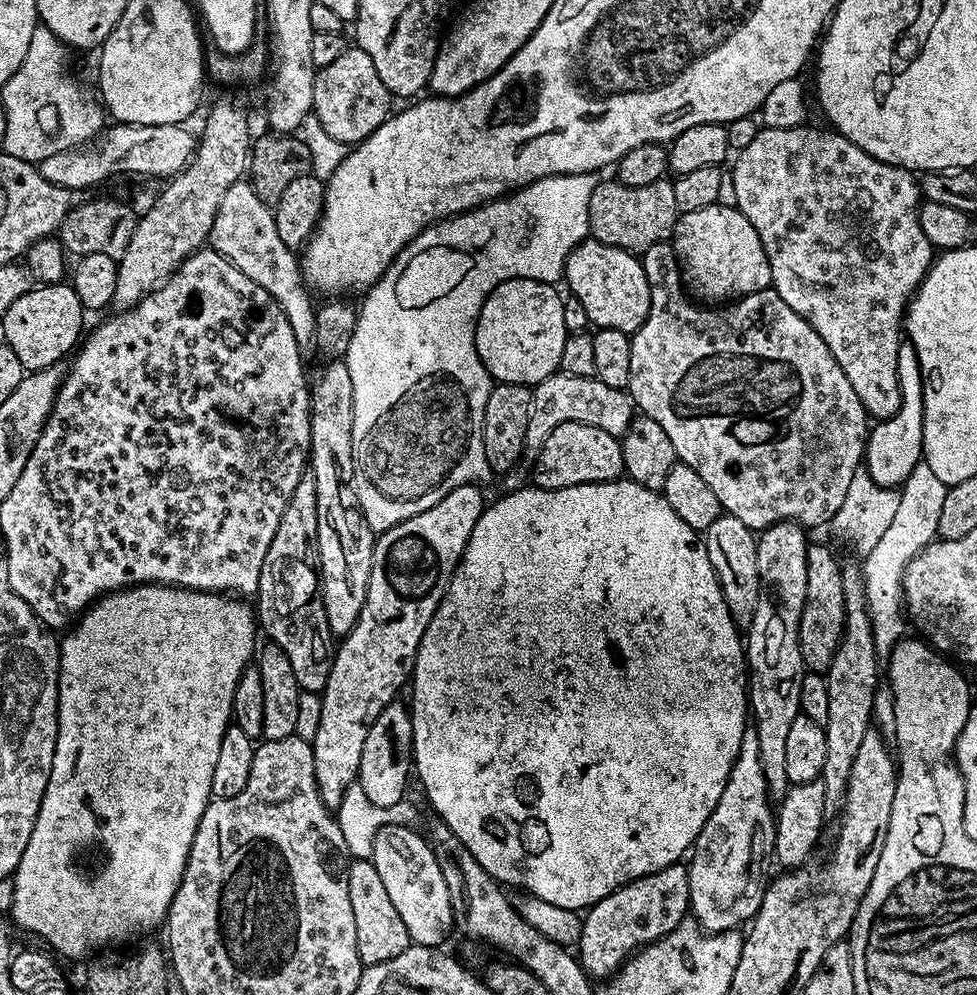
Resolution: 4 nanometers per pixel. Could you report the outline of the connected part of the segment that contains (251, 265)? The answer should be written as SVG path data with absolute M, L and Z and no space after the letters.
M247 179L234 182L222 198L222 206L218 206L208 244L212 251L225 256L233 266L242 270L242 274L246 274L246 278L258 282L262 290L272 295L274 302L282 306L282 314L286 314L290 330L294 330L294 338L301 346L308 346L316 338L317 305L312 304L313 293L305 285L301 261L297 253L282 242L272 213L270 205L254 194Z

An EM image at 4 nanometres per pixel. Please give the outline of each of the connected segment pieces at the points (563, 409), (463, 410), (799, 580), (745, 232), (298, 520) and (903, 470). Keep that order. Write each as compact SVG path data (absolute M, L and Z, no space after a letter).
M557 371L532 388L530 418L526 424L524 446L529 453L539 452L550 430L562 426L562 422L582 422L586 426L598 426L606 430L606 434L623 438L632 424L633 415L632 397L625 389L606 386L606 382L597 380L595 376L578 378L574 374Z
M587 172L586 174L566 174L565 176L551 176L550 178L542 178L533 184L527 184L525 188L518 188L515 192L508 193L507 196L501 196L499 200L489 200L488 203L480 205L479 208L471 208L468 212L460 212L456 216L450 217L448 220L440 220L436 224L432 224L425 230L419 232L412 241L408 243L407 251L400 252L394 258L394 262L382 274L382 278L373 284L368 289L363 297L364 305L361 303L358 308L356 325L354 326L354 338L350 338L350 346L348 347L348 355L346 363L350 370L350 382L354 386L354 430L352 431L352 453L354 454L354 482L356 483L356 493L358 494L358 502L360 503L360 513L366 518L366 522L372 528L373 532L379 534L385 532L388 528L392 528L398 522L402 522L406 518L414 518L414 514L422 514L422 510L430 510L430 506L434 506L438 502L442 502L442 498L446 498L446 494L450 494L450 490L454 490L463 484L476 484L479 481L480 472L487 473L489 471L488 463L486 462L486 450L482 442L482 426L484 425L484 415L486 414L486 398L490 398L490 390L494 386L492 375L486 370L486 366L482 362L482 358L476 349L476 322L480 319L480 311L486 302L486 298L494 289L502 282L507 280L537 280L543 284L555 285L556 279L559 281L564 275L564 267L570 258L570 254L580 245L583 240L589 239L590 233L588 230L588 219L590 218L590 194L594 194L594 186L598 182L597 173Z
M783 520L759 533L758 550L758 610L754 610L752 625L746 630L746 668L750 673L750 716L758 734L758 750L762 754L762 770L766 774L769 793L779 798L788 791L786 778L786 738L794 718L801 715L800 695L802 678L806 671L800 653L800 619L806 602L808 585L808 550L810 539L805 525L794 520Z
M717 202L702 210L679 213L676 231L673 232L670 243L676 249L676 257L680 260L680 274L685 289L697 301L707 302L712 306L724 306L729 302L741 300L751 292L760 292L771 285L770 262L766 250L758 238L758 230L754 230L754 226L750 226L748 219L741 214L737 207L728 208L725 204Z
M311 470L302 474L286 510L282 510L282 522L278 522L274 542L270 542L262 562L259 600L259 627L271 643L286 650L301 692L323 693L332 669L334 637L326 622L326 606L320 593L318 485Z
M912 380L903 385L902 399L900 409L888 419L879 421L869 431L868 442L864 445L863 467L868 469L870 478L878 484L878 486L899 489L906 478L910 478L910 474L914 470L914 466L922 463L924 455L924 384L921 381Z

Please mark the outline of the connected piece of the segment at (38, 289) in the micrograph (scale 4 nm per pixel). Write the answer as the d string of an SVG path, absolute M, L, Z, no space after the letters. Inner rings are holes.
M41 283L22 294L13 302L10 310L6 310L2 318L2 340L10 346L10 350L14 350L14 354L18 354L22 366L28 372L37 372L40 368L49 368L52 364L61 363L65 359L63 356L77 347L81 339L80 327L84 324L84 316L86 310L80 305L78 294L71 283Z

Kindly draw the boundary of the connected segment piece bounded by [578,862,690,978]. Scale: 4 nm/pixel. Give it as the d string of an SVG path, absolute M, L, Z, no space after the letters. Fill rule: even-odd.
M677 862L623 884L583 913L578 959L589 977L613 975L637 950L661 940L679 927L689 915L690 878L688 865Z

